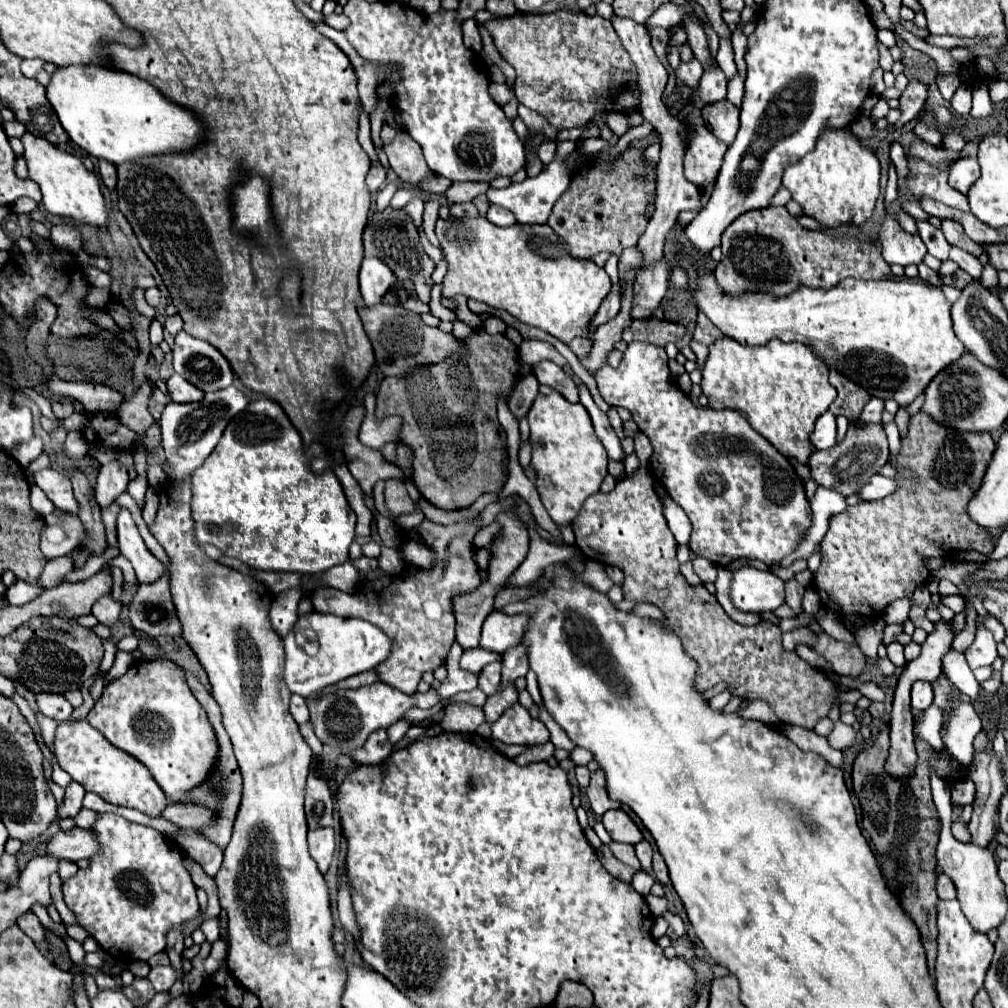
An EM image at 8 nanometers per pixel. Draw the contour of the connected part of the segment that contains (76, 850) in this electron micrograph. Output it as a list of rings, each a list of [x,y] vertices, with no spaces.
[[[73,827],[69,831],[59,831],[47,839],[45,853],[49,857],[79,861],[89,859],[93,853],[97,853],[97,839],[89,829]]]

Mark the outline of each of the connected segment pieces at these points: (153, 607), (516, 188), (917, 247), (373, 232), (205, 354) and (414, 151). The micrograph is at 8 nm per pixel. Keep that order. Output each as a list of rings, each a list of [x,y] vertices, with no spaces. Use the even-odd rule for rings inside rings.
[[[165,573],[159,581],[151,585],[137,585],[133,599],[129,603],[129,619],[135,629],[157,635],[179,635],[181,625],[177,621],[175,605],[169,591],[169,575]]]
[[[563,141],[563,143],[557,143],[557,161],[549,163],[537,177],[527,177],[523,183],[511,183],[509,187],[505,189],[489,189],[487,191],[487,199],[489,199],[489,205],[499,205],[499,207],[505,207],[509,209],[517,223],[521,225],[535,225],[535,223],[547,223],[549,219],[549,213],[555,205],[555,201],[565,193],[565,189],[569,187],[569,181],[571,181],[571,175],[567,171],[567,167],[563,165],[563,159],[573,153],[577,149],[577,145],[573,141]]]
[[[885,221],[881,227],[881,255],[883,259],[899,265],[919,265],[927,253],[925,243],[917,233],[907,233],[897,221]]]
[[[387,207],[383,211],[373,213],[371,221],[367,223],[365,231],[363,231],[363,249],[365,249],[365,257],[379,257],[381,261],[387,263],[387,267],[399,277],[399,279],[411,279],[415,283],[417,295],[423,303],[429,303],[431,297],[431,273],[435,271],[435,263],[429,259],[429,255],[423,251],[421,243],[419,243],[419,235],[417,235],[417,227],[413,225],[413,221],[409,219],[409,215],[405,213],[405,209],[393,209]]]
[[[179,331],[173,345],[173,369],[201,391],[219,391],[233,383],[233,371],[213,345]]]
[[[399,131],[395,141],[383,149],[389,157],[391,169],[399,177],[399,183],[403,187],[419,189],[419,181],[431,173],[431,169],[425,165],[421,147],[405,131]]]

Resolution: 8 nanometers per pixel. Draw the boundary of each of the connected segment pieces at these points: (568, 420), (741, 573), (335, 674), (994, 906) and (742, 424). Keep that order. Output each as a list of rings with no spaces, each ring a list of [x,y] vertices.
[[[547,385],[539,387],[539,395],[527,413],[527,421],[531,429],[531,435],[529,435],[531,465],[535,469],[535,477],[537,477],[535,485],[541,495],[541,503],[545,505],[547,513],[559,527],[567,527],[577,517],[583,501],[589,495],[599,491],[599,485],[607,475],[605,449],[601,449],[601,441],[597,441],[597,435],[593,433],[593,425],[589,421],[589,415],[585,413],[585,407],[581,403],[565,401],[565,397],[561,397],[553,387],[547,387]]]
[[[741,567],[733,573],[731,599],[741,611],[773,611],[785,603],[785,583],[771,571]]]
[[[309,611],[299,615],[293,629],[285,635],[285,683],[291,693],[311,697],[351,675],[375,669],[391,651],[389,637],[363,619],[343,619],[329,613]]]
[[[931,769],[930,781],[933,801],[941,821],[941,837],[939,837],[937,851],[935,851],[937,867],[941,873],[945,873],[955,883],[957,901],[961,903],[961,911],[967,917],[967,921],[973,925],[973,929],[979,933],[997,929],[997,925],[1001,925],[1001,921],[1005,919],[1007,901],[1005,901],[1005,887],[1001,885],[1001,879],[997,877],[995,855],[985,847],[961,843],[951,835],[953,823],[951,791],[948,786],[946,787],[945,781],[937,776],[934,769]]]
[[[633,341],[619,367],[603,365],[603,369],[597,371],[595,381],[599,395],[613,407],[629,409],[639,431],[649,437],[653,445],[649,471],[687,513],[693,525],[689,547],[697,557],[705,557],[713,563],[719,561],[719,565],[729,565],[735,559],[759,559],[765,565],[781,561],[797,549],[797,541],[801,541],[805,529],[811,525],[811,507],[805,499],[801,479],[795,475],[791,463],[753,431],[741,413],[695,407],[691,399],[669,381],[671,373],[667,361],[665,349]]]

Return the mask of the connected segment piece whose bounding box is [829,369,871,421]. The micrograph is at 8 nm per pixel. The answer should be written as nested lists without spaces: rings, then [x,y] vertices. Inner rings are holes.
[[[831,369],[829,373],[829,383],[837,389],[837,399],[831,403],[829,411],[833,411],[835,415],[845,415],[849,421],[857,419],[871,395],[859,385],[853,385],[853,381],[849,381],[847,377],[841,377],[841,373],[837,373],[835,369]]]

